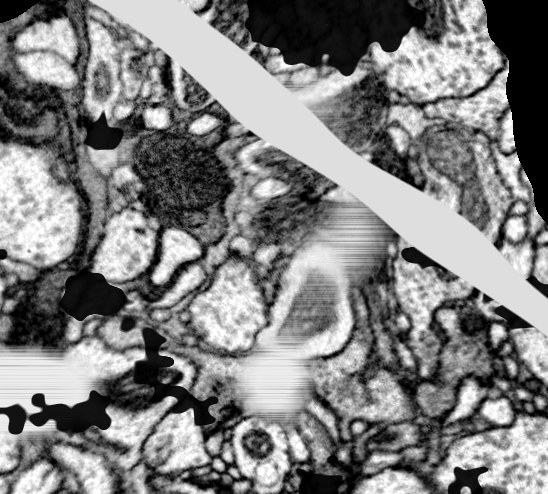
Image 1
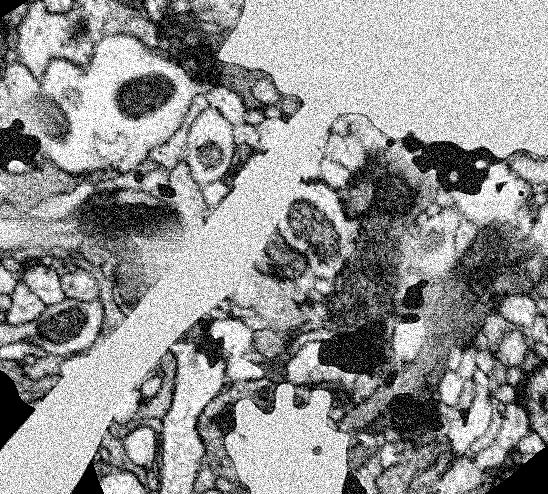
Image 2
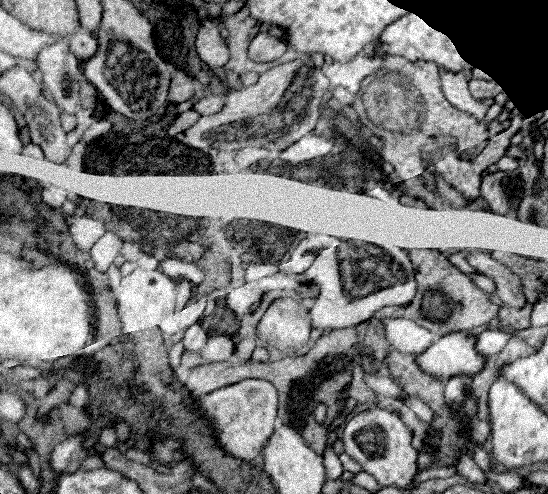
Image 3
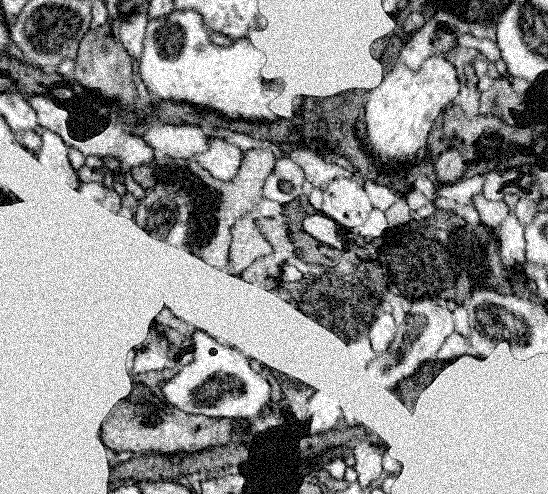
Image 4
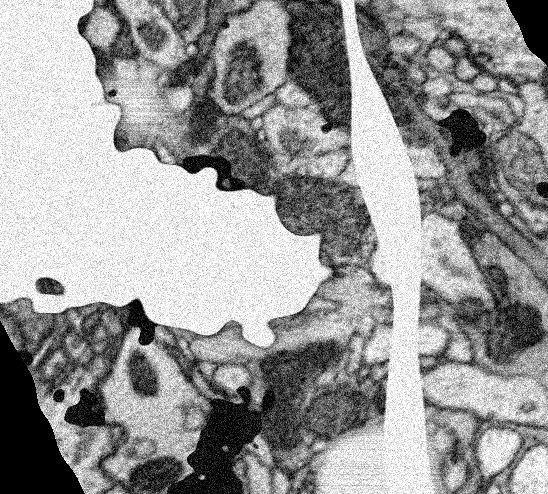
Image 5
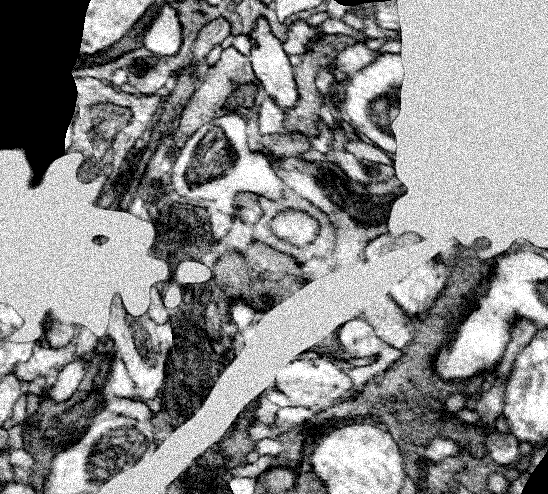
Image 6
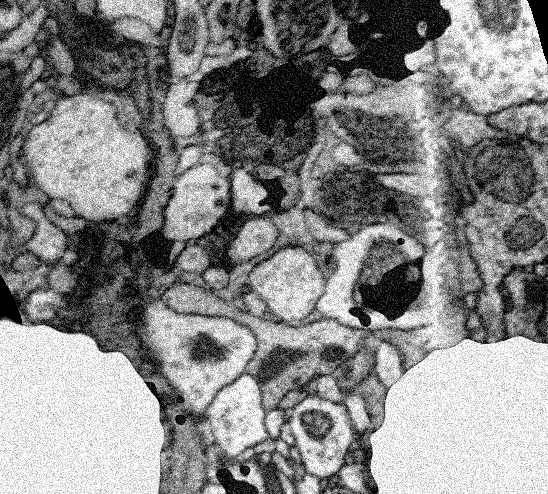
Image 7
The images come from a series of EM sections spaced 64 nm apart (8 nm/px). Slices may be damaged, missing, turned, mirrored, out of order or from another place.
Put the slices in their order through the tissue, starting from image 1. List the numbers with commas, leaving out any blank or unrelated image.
1, 7, 3, 6, 4, 5, 2

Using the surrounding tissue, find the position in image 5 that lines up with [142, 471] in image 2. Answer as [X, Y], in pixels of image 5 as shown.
[522, 451]

